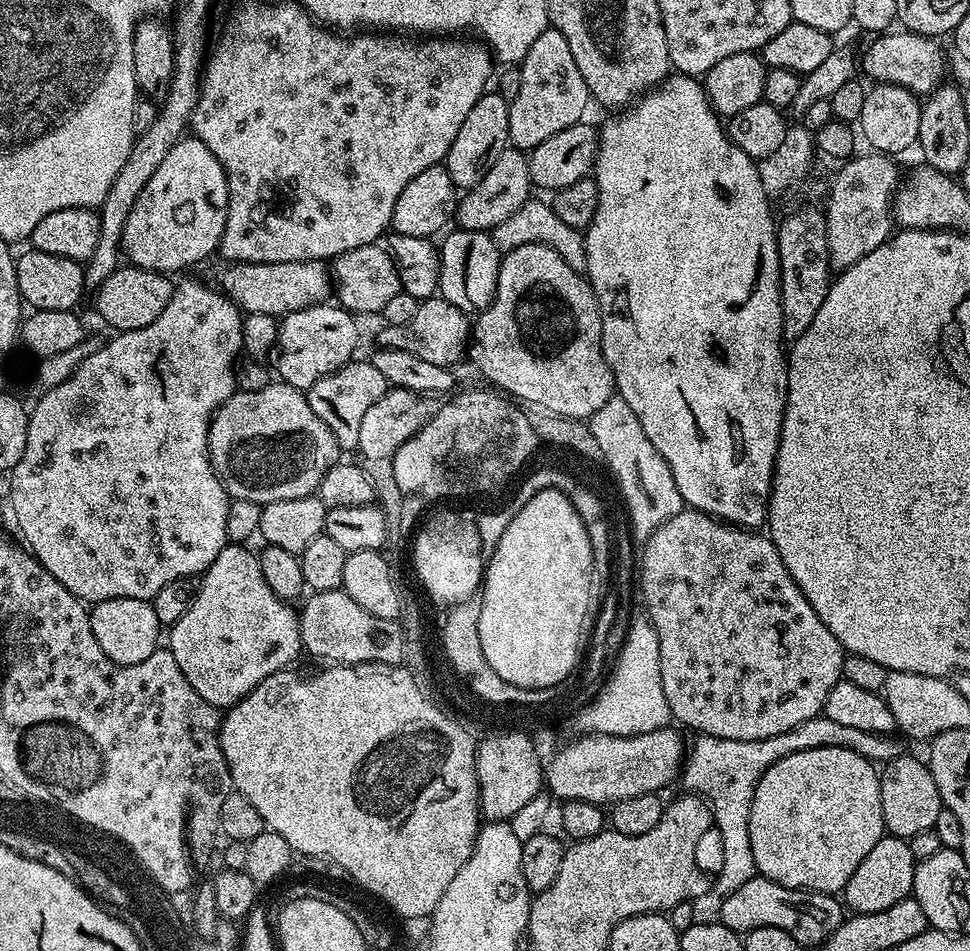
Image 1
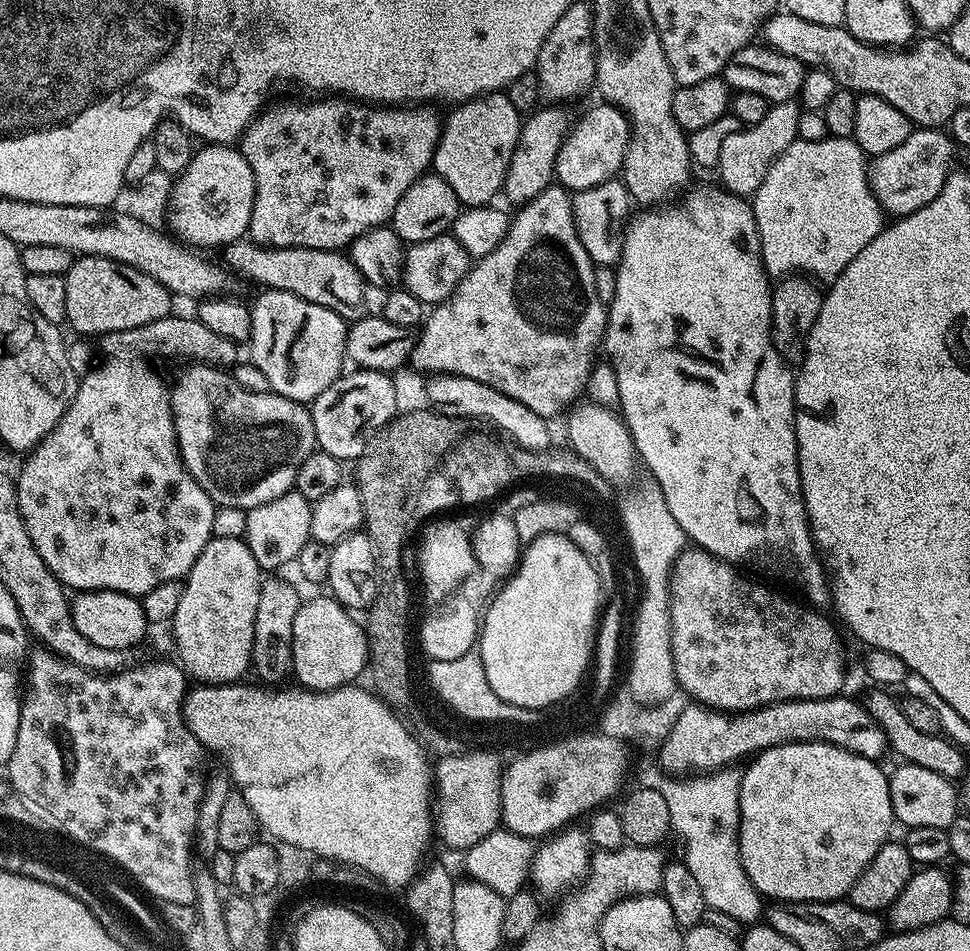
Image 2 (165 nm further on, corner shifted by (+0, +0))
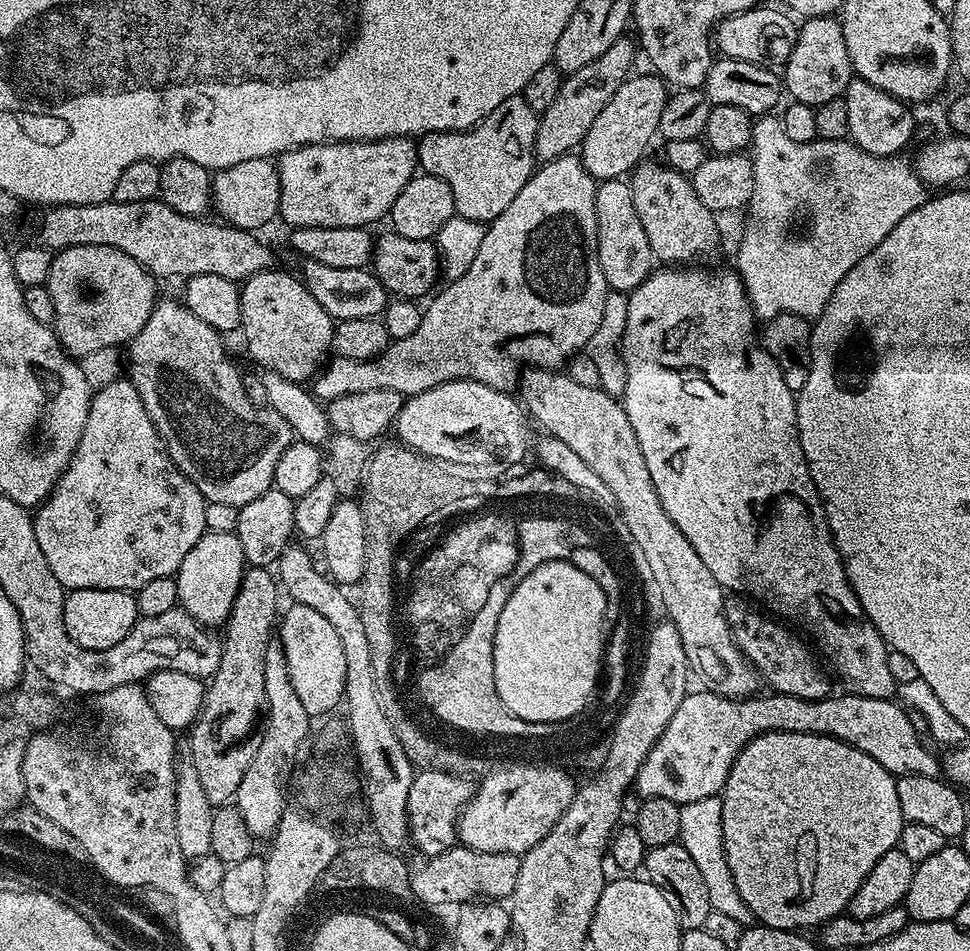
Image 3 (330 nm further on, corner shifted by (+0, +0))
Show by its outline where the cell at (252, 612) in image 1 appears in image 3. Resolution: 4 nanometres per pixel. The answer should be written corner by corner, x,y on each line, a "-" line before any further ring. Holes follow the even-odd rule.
205,531
204,536
194,542
194,550
182,558
182,566
176,571
174,579
180,595
179,607
189,612
201,626
223,625
230,614
230,606
234,606
245,567
242,542
238,542
235,532
214,534

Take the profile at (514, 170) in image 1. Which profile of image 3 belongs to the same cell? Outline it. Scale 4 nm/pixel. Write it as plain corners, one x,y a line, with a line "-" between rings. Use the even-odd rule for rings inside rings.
621,38
614,42
614,46
610,46
610,50
606,50
606,54
582,66
582,70
567,73
558,90
558,98
554,98
550,110
539,113
540,125
536,135
537,161
553,160
575,153
579,149
586,130
590,130
590,122
594,122
594,118
602,114
602,106
606,106
610,98
614,98
618,86
628,79
633,71
632,63
635,62
636,56
638,60
637,45
633,41
631,44
628,38

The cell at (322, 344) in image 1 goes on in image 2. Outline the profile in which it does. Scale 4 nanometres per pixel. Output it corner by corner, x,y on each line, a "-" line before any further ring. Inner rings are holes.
261,291
256,301
251,301
252,348
251,363
266,374
272,391
278,396
307,405
318,398
346,368
346,338
349,325
334,310
306,302
289,292

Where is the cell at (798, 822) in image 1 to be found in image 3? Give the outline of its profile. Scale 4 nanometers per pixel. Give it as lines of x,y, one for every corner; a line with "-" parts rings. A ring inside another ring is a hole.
767,732
755,736
738,754
732,763
732,769
724,778
724,791
720,796
722,802
722,842
726,846
726,862
730,862
730,874
734,874
734,883
738,885
738,894
742,894
742,902
750,906
753,917
765,928
778,930
808,930
824,925
847,909
854,898
858,886
874,870
874,862
882,858
891,848
897,847
902,834
902,826
906,823
902,814
902,806
898,806
897,777
888,772
870,754
862,754
854,746
836,740
832,736
819,736
805,732

